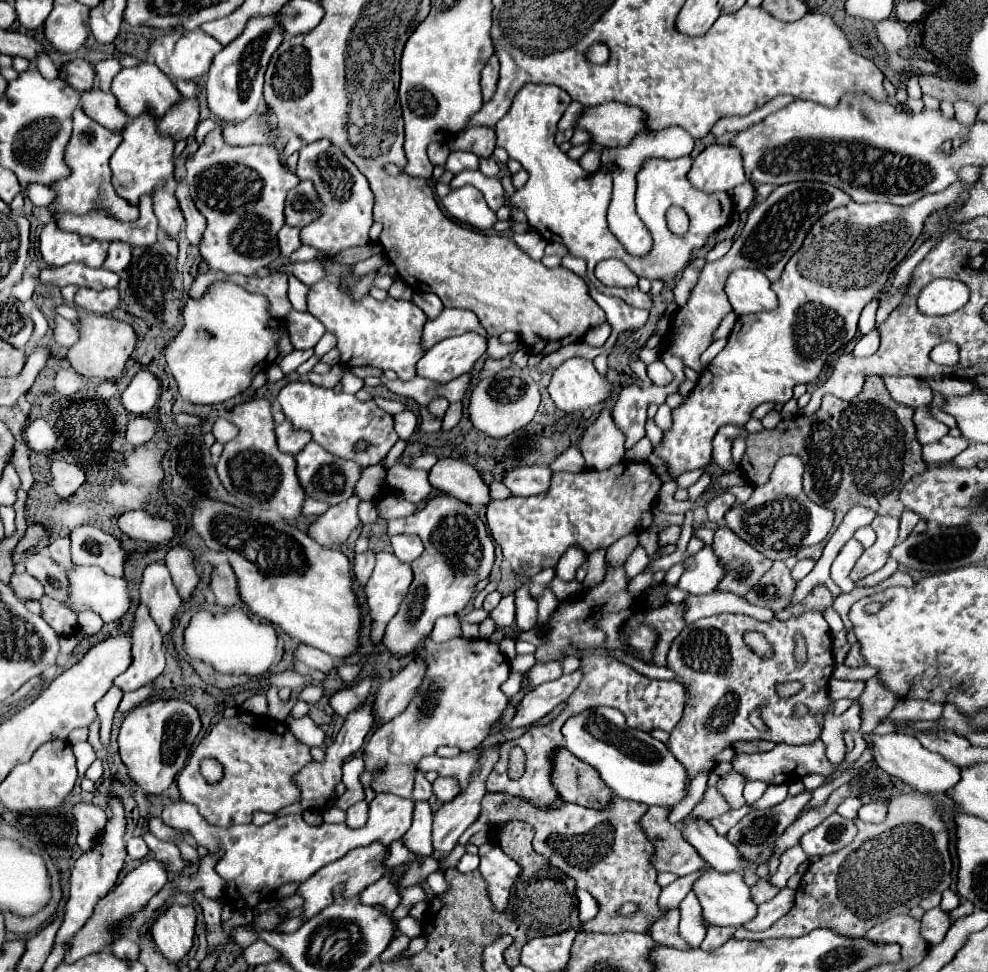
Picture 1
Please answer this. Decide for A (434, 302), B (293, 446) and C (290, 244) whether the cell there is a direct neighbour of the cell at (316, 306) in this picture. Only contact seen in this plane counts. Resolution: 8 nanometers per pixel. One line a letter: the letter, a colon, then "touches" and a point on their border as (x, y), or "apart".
A: touches (420, 308)
B: apart
C: apart

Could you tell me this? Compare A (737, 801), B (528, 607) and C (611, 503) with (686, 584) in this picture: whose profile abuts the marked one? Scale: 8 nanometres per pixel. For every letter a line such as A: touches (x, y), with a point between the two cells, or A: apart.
A: apart
B: apart
C: apart

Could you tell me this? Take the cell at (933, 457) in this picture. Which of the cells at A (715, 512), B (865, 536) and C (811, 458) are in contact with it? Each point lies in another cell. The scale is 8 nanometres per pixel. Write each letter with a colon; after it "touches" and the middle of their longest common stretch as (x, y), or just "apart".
A: apart
B: apart
C: touches (922, 456)

